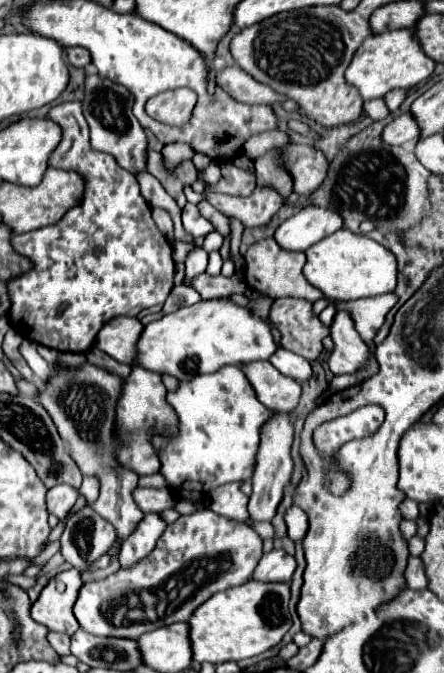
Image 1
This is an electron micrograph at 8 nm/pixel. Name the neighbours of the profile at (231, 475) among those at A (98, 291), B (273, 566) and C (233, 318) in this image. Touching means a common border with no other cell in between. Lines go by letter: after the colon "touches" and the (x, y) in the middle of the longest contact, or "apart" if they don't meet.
A: apart
B: apart
C: touches (208, 373)

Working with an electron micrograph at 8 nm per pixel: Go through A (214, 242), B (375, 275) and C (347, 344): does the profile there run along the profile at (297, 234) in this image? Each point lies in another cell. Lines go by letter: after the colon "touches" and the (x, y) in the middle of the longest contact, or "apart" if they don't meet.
A: apart
B: touches (323, 238)
C: apart

